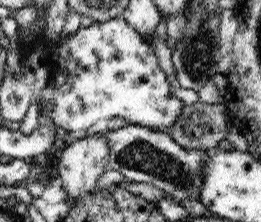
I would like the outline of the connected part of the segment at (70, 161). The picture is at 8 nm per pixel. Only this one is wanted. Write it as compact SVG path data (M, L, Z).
M87 135L66 145L61 151L56 168L66 198L73 206L83 198L84 194L95 188L105 164L110 162L109 141L105 135Z

